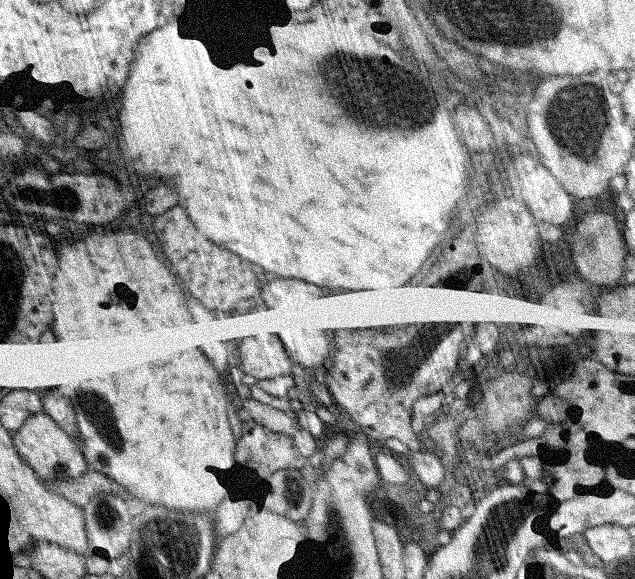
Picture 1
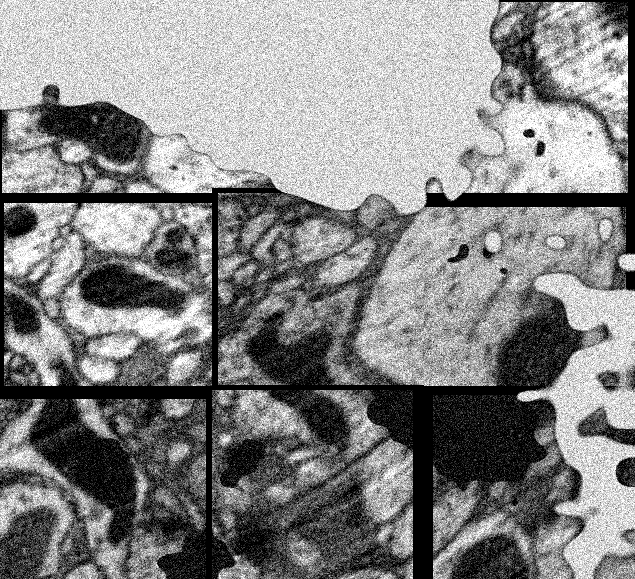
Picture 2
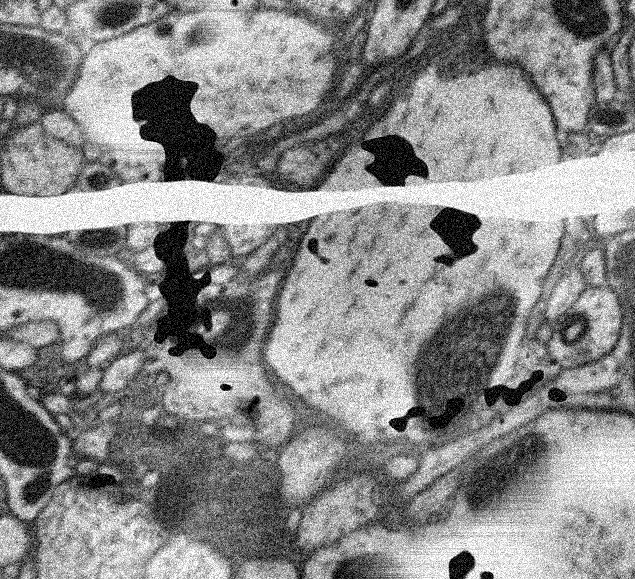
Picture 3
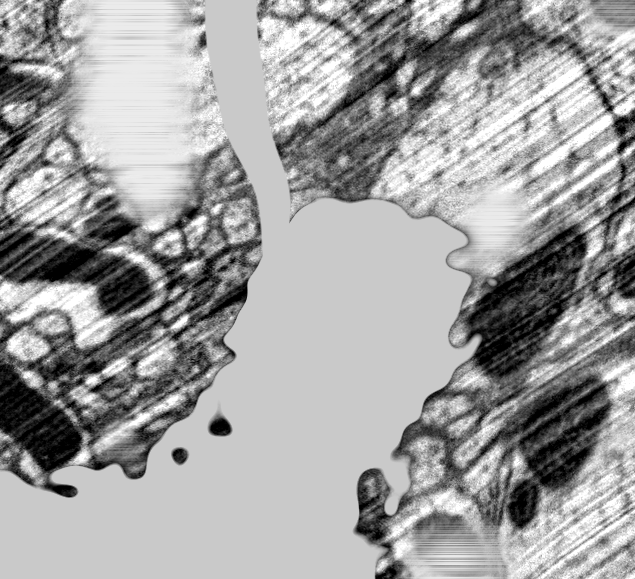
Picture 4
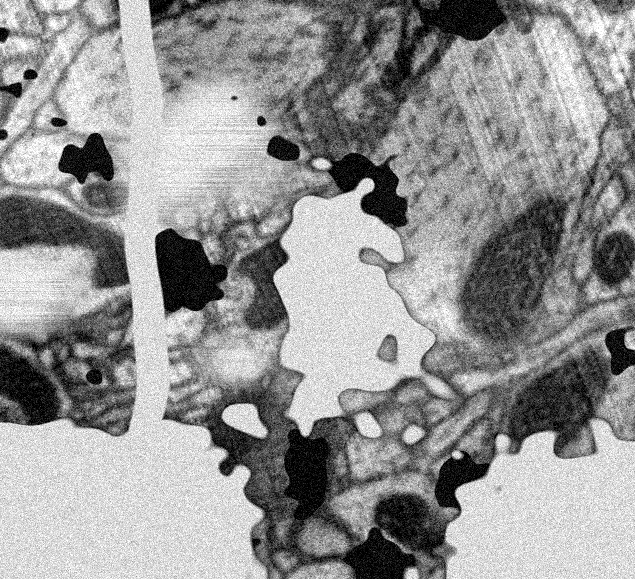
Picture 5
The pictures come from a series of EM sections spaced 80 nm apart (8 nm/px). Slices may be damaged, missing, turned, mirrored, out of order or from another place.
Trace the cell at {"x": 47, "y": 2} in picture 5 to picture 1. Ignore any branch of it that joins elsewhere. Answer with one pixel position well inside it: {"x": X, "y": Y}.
{"x": 47, "y": 515}

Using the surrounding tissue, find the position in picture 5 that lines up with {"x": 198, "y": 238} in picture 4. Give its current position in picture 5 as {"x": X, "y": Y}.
{"x": 206, "y": 210}

